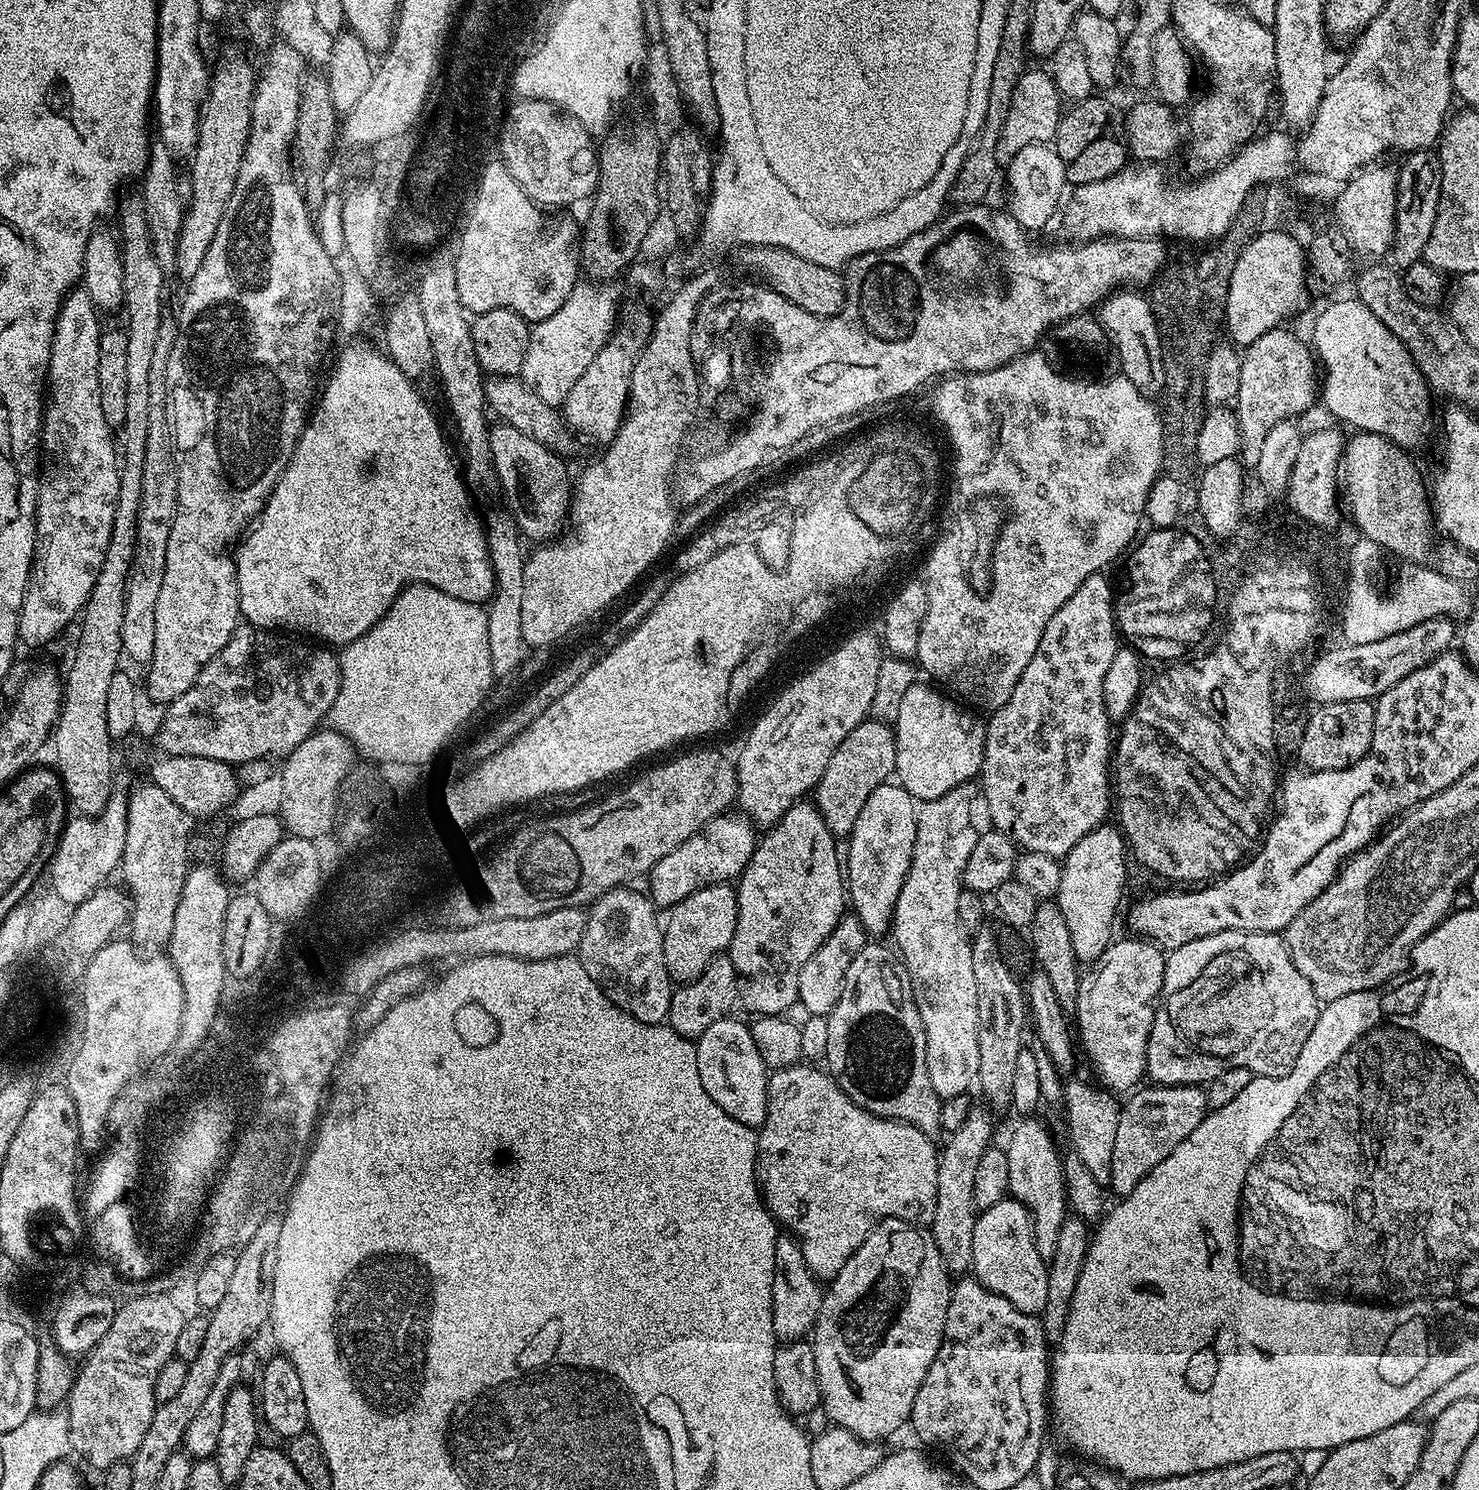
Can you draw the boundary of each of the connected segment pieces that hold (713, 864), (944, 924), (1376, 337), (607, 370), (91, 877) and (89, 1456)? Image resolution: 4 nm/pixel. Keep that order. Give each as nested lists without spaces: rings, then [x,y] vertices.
[[[743,814],[732,815],[714,817],[707,826],[698,830],[698,834],[686,838],[686,842],[682,842],[682,846],[678,846],[678,850],[670,850],[670,854],[666,854],[666,858],[662,858],[662,862],[658,862],[652,867],[651,872],[647,873],[646,892],[657,909],[670,910],[675,904],[682,902],[682,898],[694,894],[694,890],[702,890],[711,884],[726,884],[735,881],[743,872],[757,846],[758,832],[749,817]]]
[[[969,782],[954,786],[946,794],[942,794],[936,800],[927,801],[919,809],[917,815],[917,836],[914,838],[913,860],[910,862],[909,872],[906,874],[902,890],[898,893],[897,904],[894,906],[892,914],[892,923],[890,927],[890,936],[896,939],[895,947],[908,967],[908,973],[912,979],[912,988],[916,991],[916,1005],[922,1014],[922,1026],[926,1030],[926,1070],[930,1074],[930,1086],[934,1086],[934,1094],[941,1098],[949,1098],[956,1095],[962,1095],[969,1091],[972,1084],[977,1083],[978,1074],[978,985],[974,982],[974,958],[972,957],[972,940],[970,932],[966,925],[958,918],[958,898],[962,891],[962,881],[966,864],[970,858],[970,850],[974,850],[976,845],[977,833],[974,830],[973,823],[970,822],[971,803],[978,797],[978,788],[975,783]]]
[[[1336,300],[1328,304],[1320,312],[1316,325],[1312,328],[1310,347],[1318,357],[1322,369],[1322,408],[1329,412],[1341,425],[1353,424],[1353,429],[1361,432],[1373,432],[1392,441],[1405,450],[1413,450],[1424,440],[1428,432],[1428,419],[1432,416],[1432,408],[1428,405],[1430,389],[1424,375],[1418,370],[1414,358],[1406,350],[1406,346],[1366,306],[1361,300]]]
[[[636,308],[608,338],[608,343],[594,354],[594,362],[586,366],[586,374],[574,382],[570,394],[566,394],[562,405],[564,423],[573,433],[593,436],[596,440],[611,441],[620,429],[628,406],[628,391],[632,385],[632,371],[636,360],[648,341],[653,329],[653,313],[644,308]]]
[[[114,794],[98,816],[73,815],[73,820],[64,828],[60,845],[50,860],[55,871],[55,889],[63,902],[79,902],[105,883],[111,872],[120,866],[120,859],[126,846],[126,818],[128,817],[128,796]]]
[[[136,1296],[133,1300],[128,1300],[125,1304],[121,1303],[119,1307],[117,1307],[116,1313],[114,1314],[114,1322],[110,1322],[110,1330],[106,1330],[106,1338],[102,1338],[102,1342],[98,1342],[98,1346],[95,1350],[88,1353],[86,1359],[81,1363],[85,1364],[82,1366],[79,1365],[76,1381],[66,1401],[66,1415],[69,1424],[71,1451],[75,1453],[75,1455],[80,1455],[90,1467],[103,1470],[117,1462],[131,1461],[132,1455],[138,1450],[138,1446],[142,1446],[142,1438],[146,1435],[148,1427],[150,1427],[150,1418],[154,1418],[158,1403],[155,1394],[152,1392],[152,1384],[160,1372],[160,1367],[162,1367],[166,1361],[175,1357],[178,1333],[182,1330],[185,1319],[186,1313],[168,1296]]]

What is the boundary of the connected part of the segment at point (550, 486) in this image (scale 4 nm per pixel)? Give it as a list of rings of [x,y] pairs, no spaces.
[[[501,423],[500,428],[493,427],[489,434],[490,454],[493,469],[496,472],[495,483],[500,483],[504,491],[507,511],[511,513],[519,531],[525,537],[536,540],[532,542],[548,542],[561,535],[560,527],[565,527],[570,516],[570,480],[568,484],[568,468],[561,457],[534,442],[534,438],[526,438],[522,430],[514,430],[514,426]]]

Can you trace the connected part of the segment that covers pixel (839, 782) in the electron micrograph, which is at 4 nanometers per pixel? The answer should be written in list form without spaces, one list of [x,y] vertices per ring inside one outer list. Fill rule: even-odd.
[[[875,718],[863,720],[846,738],[842,746],[834,750],[826,774],[822,774],[814,789],[814,803],[822,814],[826,826],[837,838],[848,838],[854,830],[854,822],[866,803],[866,798],[877,790],[878,786],[893,779],[895,768],[896,734],[891,723]]]

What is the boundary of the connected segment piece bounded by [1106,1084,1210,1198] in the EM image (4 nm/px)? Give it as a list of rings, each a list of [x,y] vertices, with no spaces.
[[[1158,1084],[1147,1087],[1133,1091],[1125,1099],[1129,1100],[1123,1101],[1118,1118],[1118,1134],[1114,1134],[1114,1154],[1110,1154],[1110,1174],[1106,1184],[1107,1187],[1112,1187],[1120,1198],[1128,1196],[1130,1190],[1134,1190],[1134,1186],[1138,1186],[1138,1182],[1142,1182],[1142,1178],[1150,1174],[1150,1170],[1154,1170],[1154,1166],[1158,1166],[1158,1162],[1162,1162],[1162,1158],[1166,1158],[1166,1154],[1170,1154],[1170,1150],[1178,1146],[1178,1142],[1182,1142],[1182,1138],[1190,1138],[1190,1134],[1194,1134],[1194,1130],[1210,1111],[1208,1093],[1201,1085]]]

